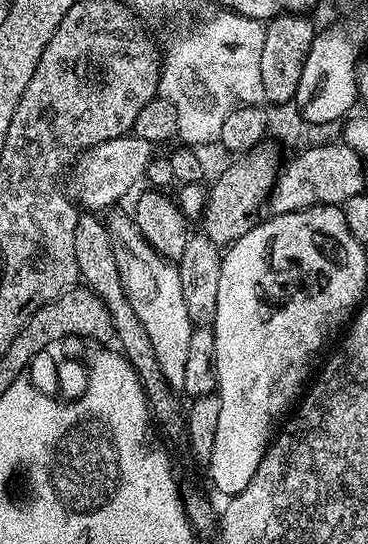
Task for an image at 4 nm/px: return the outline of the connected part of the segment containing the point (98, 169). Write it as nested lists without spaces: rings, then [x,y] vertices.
[[[132,134],[105,141],[98,145],[98,148],[100,156],[88,156],[86,151],[82,151],[71,170],[76,194],[74,197],[84,209],[91,212],[101,212],[101,209],[113,205],[137,180],[142,181],[146,166],[153,157],[153,146],[145,139],[139,139]]]

